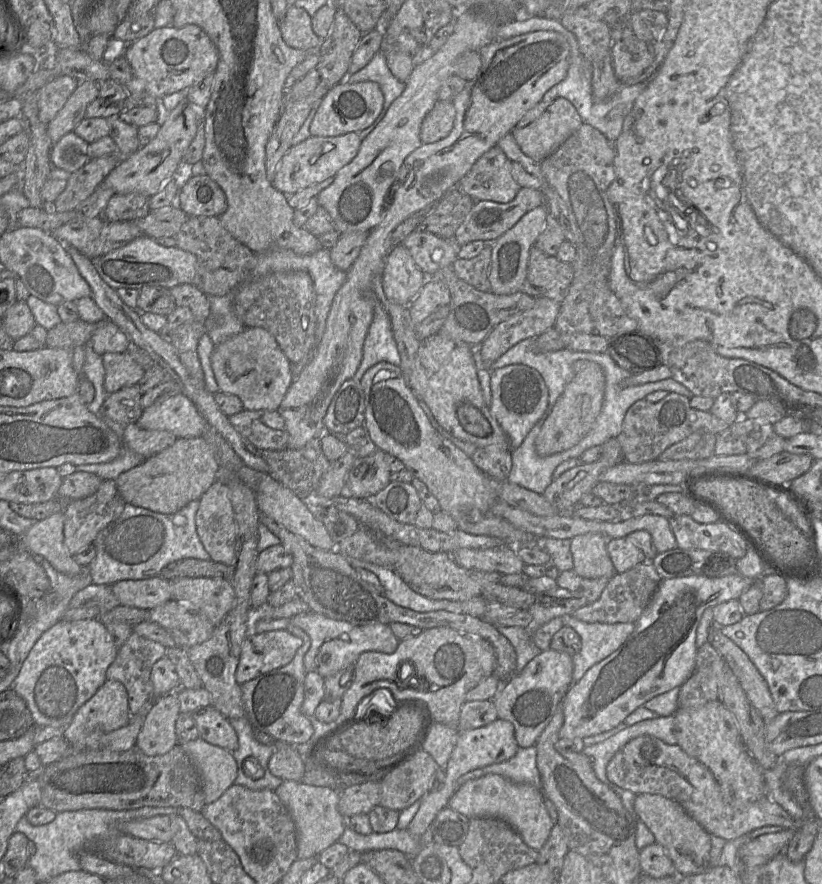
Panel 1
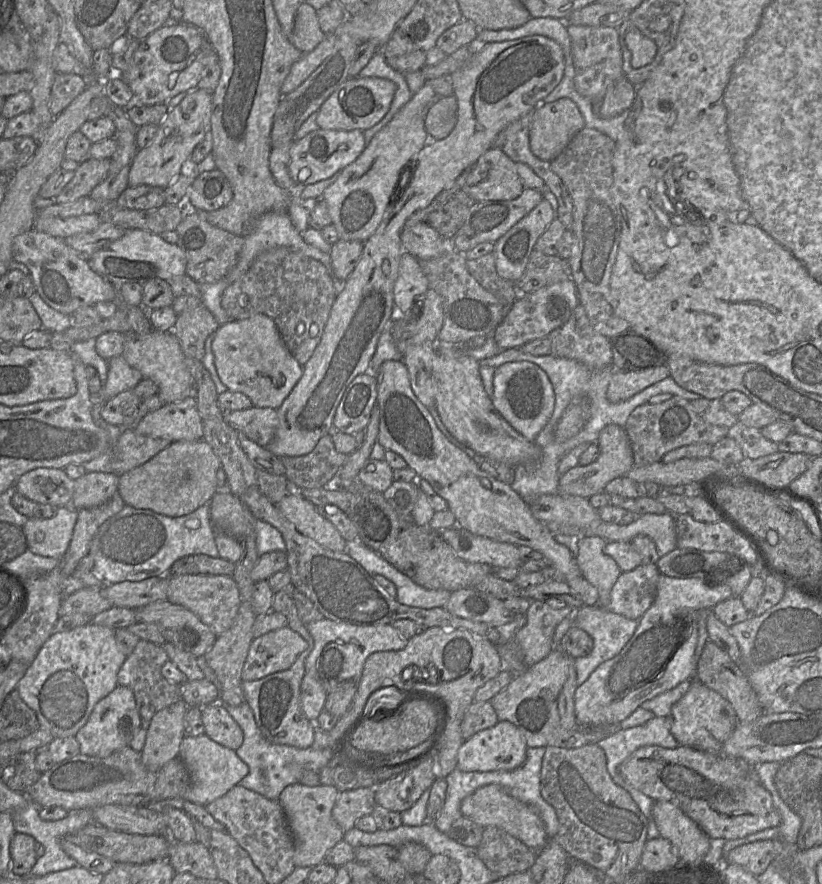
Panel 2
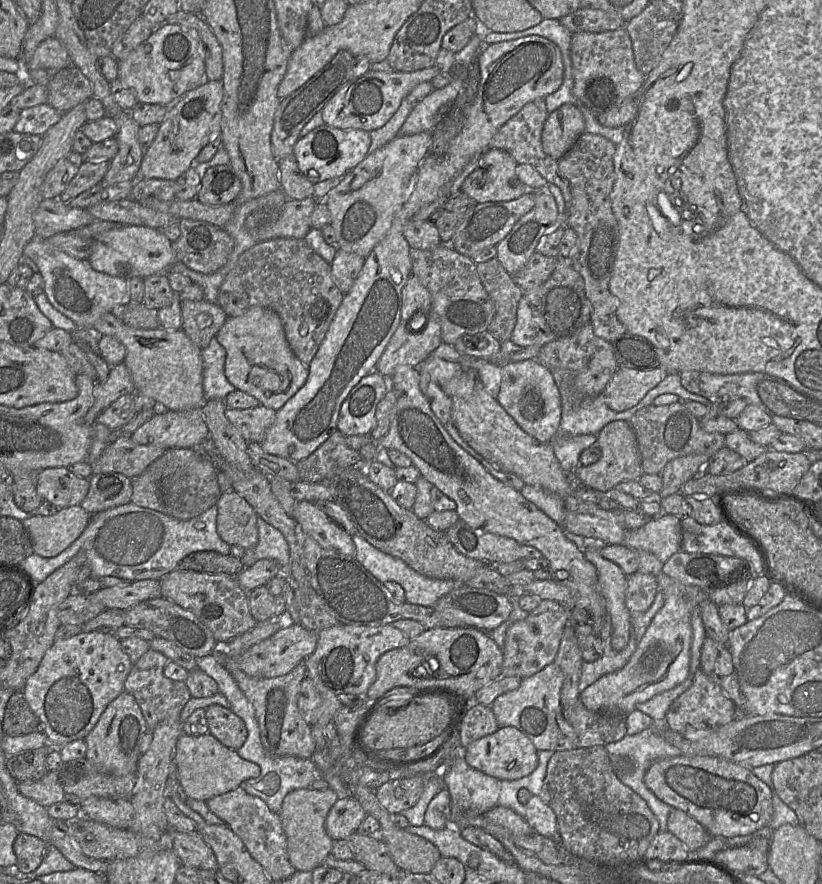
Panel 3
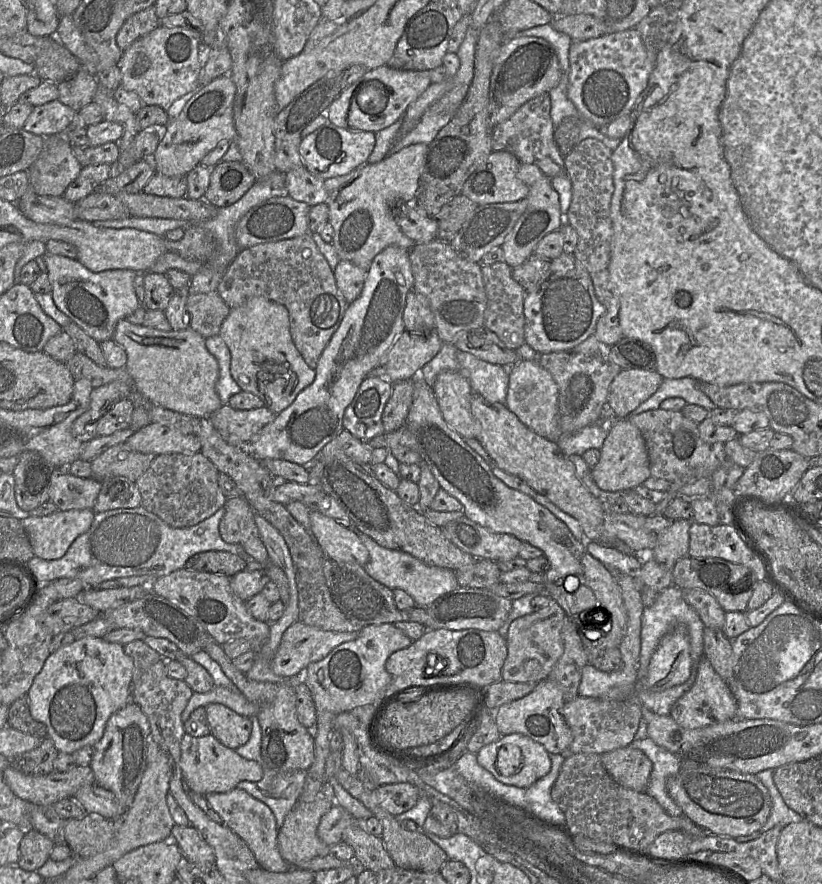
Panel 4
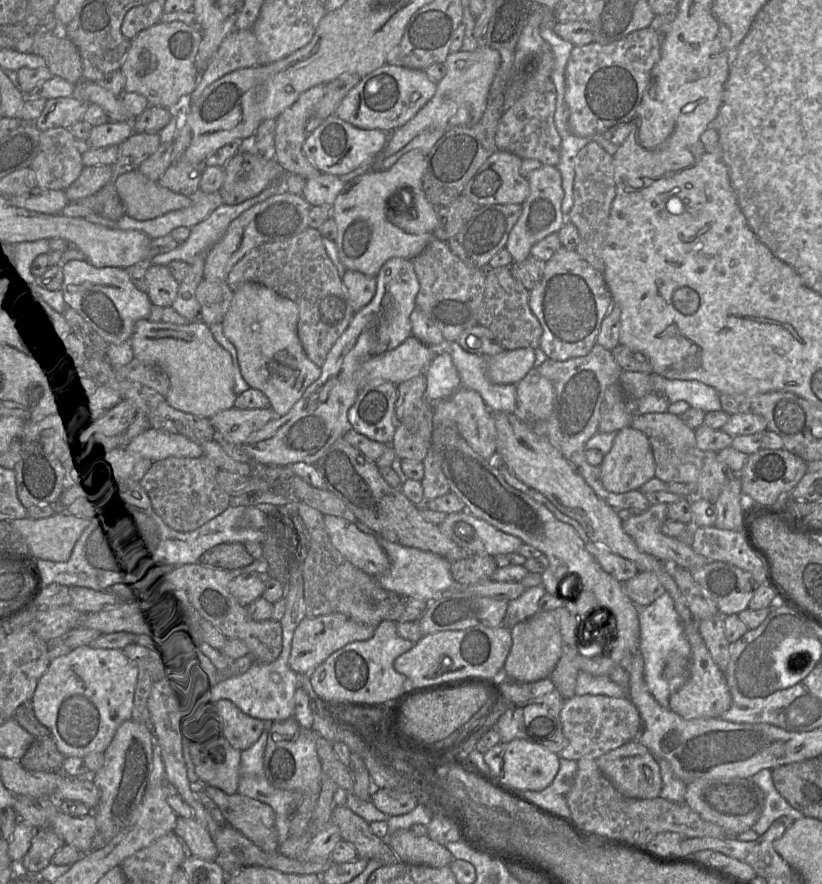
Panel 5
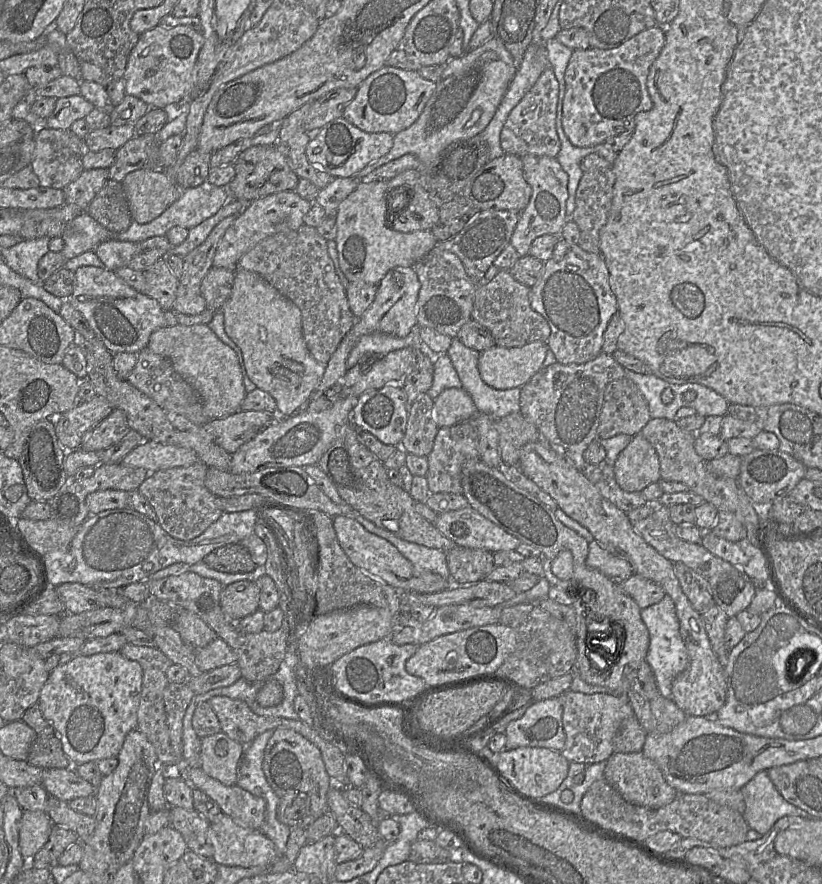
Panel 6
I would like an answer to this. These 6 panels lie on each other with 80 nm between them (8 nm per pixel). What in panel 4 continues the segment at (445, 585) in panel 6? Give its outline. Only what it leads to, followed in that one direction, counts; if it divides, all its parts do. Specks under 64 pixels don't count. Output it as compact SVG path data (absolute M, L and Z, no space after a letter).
M310 511L309 519L309 532L330 558L362 567L369 561L365 545L340 522L317 511Z

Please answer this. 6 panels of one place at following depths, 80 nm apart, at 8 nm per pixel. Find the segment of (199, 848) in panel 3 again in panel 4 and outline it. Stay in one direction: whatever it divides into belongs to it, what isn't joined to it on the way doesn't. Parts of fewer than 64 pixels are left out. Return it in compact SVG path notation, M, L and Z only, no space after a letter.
M175 824L171 839L179 847L183 860L202 865L215 865L214 850L193 825Z

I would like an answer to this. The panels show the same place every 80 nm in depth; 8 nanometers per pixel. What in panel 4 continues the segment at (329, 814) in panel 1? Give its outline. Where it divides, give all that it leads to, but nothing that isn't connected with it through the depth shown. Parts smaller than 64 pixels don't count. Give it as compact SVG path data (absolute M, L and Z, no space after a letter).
M318 796L311 802L301 802L286 815L278 830L278 848L291 866L297 866L314 857L330 854L329 847L317 835L321 818L335 803L334 799Z

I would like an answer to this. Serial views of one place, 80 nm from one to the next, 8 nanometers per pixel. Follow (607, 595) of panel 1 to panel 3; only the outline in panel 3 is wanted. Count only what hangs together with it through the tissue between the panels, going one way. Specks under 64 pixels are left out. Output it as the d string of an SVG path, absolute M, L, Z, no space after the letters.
M637 571L627 578L625 603L631 615L647 611L659 592L657 577Z

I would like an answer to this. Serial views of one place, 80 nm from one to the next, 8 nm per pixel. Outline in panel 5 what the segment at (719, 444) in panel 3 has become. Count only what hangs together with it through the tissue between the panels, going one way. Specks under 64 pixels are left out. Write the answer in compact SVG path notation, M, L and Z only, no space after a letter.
M647 413L635 415L631 427L643 432L651 445L655 461L655 478L665 483L685 483L692 486L694 497L714 503L727 483L736 475L717 457L717 452L697 447L695 430L686 426L677 415Z

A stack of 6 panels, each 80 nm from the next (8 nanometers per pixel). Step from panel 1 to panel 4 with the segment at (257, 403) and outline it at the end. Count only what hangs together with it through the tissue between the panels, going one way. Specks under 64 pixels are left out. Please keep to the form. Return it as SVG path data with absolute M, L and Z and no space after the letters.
M253 297L243 305L230 309L218 335L224 340L231 353L230 373L241 390L258 396L274 414L279 414L290 406L297 395L315 379L311 369L295 347L290 334L288 309L279 303L263 297Z

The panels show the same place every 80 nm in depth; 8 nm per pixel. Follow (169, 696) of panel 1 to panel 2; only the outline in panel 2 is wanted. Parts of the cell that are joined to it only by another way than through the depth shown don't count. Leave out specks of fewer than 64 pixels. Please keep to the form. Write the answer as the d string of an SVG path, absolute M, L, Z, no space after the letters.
M183 700L158 711L146 729L146 740L141 751L141 760L151 771L179 756L183 739L183 722L187 704Z

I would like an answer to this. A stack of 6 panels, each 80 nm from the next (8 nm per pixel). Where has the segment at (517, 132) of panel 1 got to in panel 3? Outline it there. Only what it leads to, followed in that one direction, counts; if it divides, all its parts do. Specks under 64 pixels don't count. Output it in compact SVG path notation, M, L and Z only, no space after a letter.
M563 104L548 114L541 141L543 151L552 159L561 159L585 132L585 121L580 110L572 104Z

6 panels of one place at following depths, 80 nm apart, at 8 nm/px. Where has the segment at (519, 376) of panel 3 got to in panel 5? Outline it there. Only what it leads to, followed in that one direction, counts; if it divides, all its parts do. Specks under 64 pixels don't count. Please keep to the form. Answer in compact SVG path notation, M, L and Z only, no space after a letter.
M533 368L516 384L514 414L527 423L545 420L553 410L554 400L555 391L551 381Z

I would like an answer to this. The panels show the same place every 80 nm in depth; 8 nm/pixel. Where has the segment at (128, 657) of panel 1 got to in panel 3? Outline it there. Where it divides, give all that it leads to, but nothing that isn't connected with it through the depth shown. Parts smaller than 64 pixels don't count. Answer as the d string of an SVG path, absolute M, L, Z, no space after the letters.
M149 648L134 664L124 683L124 691L137 701L145 718L148 730L152 731L164 720L180 720L180 713L191 695L184 681L170 679L164 675L168 658L161 652Z

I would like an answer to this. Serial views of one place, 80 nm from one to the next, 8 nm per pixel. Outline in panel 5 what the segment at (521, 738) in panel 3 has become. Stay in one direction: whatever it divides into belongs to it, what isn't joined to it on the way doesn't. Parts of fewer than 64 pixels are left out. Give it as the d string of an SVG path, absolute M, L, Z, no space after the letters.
M519 738L498 743L485 752L483 757L497 781L515 790L544 790L553 782L560 767L559 754L545 746Z

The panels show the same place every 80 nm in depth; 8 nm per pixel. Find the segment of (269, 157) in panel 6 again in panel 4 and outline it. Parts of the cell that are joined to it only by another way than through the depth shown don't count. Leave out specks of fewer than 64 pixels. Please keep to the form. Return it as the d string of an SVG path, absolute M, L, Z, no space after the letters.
M241 160L221 161L211 169L209 186L203 199L217 208L229 206L238 201L256 181Z

